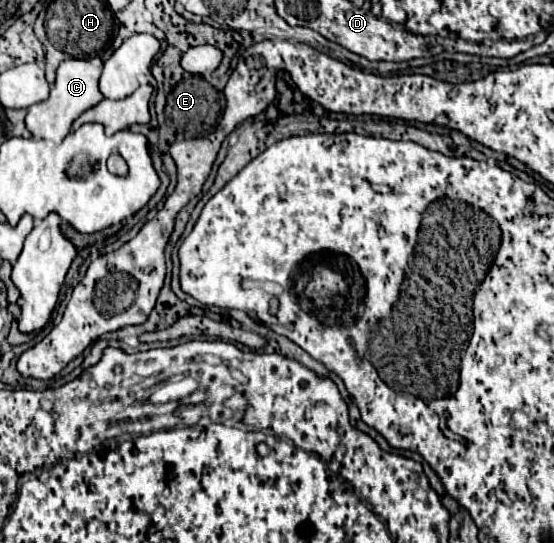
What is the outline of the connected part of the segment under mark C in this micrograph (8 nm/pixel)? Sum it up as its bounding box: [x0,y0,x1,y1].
[26,59,104,143]

